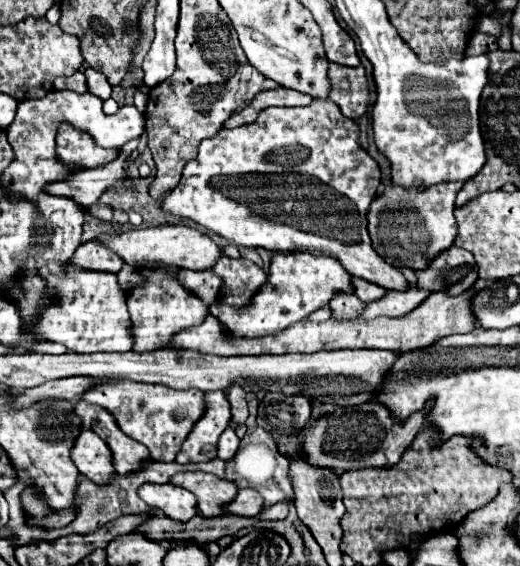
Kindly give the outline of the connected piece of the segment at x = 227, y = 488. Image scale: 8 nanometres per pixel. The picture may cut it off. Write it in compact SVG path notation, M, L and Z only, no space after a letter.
M179 472L171 478L171 484L193 492L197 498L199 514L203 516L221 516L221 506L231 502L237 494L237 486L233 482L207 472Z

